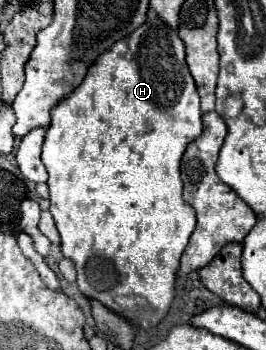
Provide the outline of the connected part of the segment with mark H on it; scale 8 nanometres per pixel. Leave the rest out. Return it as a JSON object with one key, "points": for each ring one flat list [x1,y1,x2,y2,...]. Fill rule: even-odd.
{"points":[[150,17,146,25,138,27,128,39,116,43,116,47,112,47,112,51,108,51,108,55,102,55,96,63,96,67,92,67,92,71,88,71,84,83,72,91,72,97,62,99,54,109,52,109,52,125,46,131,46,141,44,141,44,149,42,149,42,161,48,169,48,187,50,187,50,213,56,221,58,233,60,233,60,251,66,259,74,261,74,267,78,271,78,287,82,293,86,293,88,299,96,299,102,305,106,305,108,309,112,309,116,315,128,319,132,325,142,327,144,331,154,329,166,315,170,309,170,303,174,299,176,293,176,273,180,267,180,255,184,251,184,247,188,245,188,239,194,231,196,225,196,213,192,209,192,205,188,205,182,199,182,179,180,179,180,159,184,149,188,147,188,143,192,139,196,139,196,135,200,135,202,131,202,113,200,113,200,103,198,103,198,95,196,95,196,85,192,83,192,75,188,71,186,65,186,51,184,51,184,41,178,37,178,33,174,29,170,29,168,25,164,25,162,19,158,17],[92,257,98,257,102,261,110,261,114,271,116,271,116,283,114,287,106,289,106,291,96,291,88,279,86,279,86,265]]}

